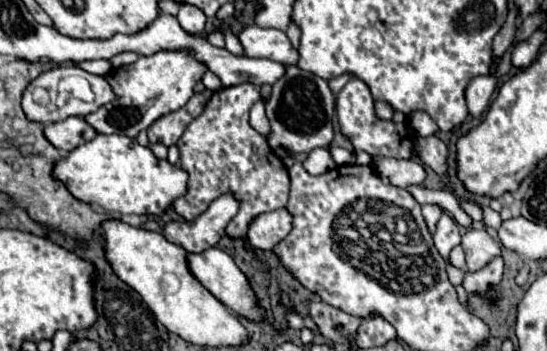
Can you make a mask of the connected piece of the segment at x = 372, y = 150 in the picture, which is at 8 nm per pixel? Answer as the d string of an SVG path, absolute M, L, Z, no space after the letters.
M351 77L347 85L339 91L337 117L339 117L341 131L351 139L357 151L367 151L371 157L383 155L383 157L395 157L395 159L413 159L413 139L409 135L409 129L403 123L383 121L375 115L371 91L361 79Z

